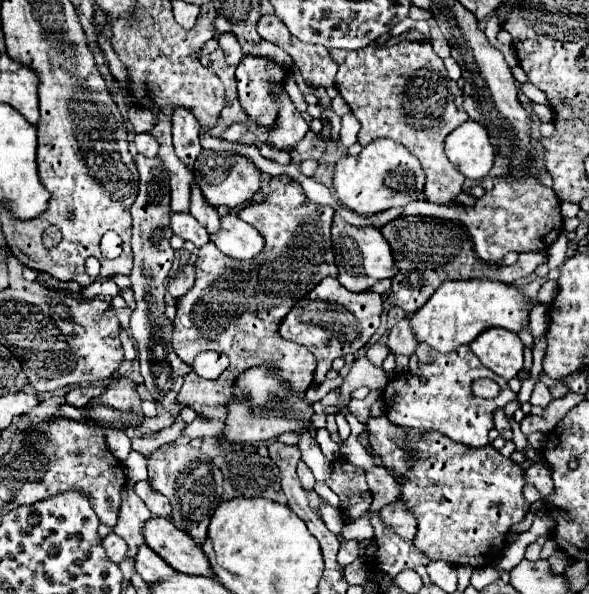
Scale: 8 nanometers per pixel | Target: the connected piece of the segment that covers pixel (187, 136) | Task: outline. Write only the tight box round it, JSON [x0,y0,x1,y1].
[172,106,202,166]

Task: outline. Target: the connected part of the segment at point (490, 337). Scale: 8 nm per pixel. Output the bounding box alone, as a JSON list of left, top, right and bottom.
[470,328,524,380]

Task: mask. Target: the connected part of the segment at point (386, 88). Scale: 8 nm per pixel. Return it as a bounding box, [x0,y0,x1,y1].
[330,40,468,204]

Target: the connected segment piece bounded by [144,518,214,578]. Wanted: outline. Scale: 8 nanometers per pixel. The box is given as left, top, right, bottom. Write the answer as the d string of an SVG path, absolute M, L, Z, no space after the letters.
M150 518L144 526L146 544L176 572L214 578L210 562L186 532L174 526L170 518Z

